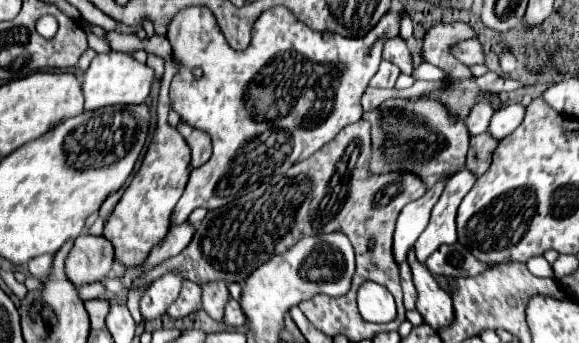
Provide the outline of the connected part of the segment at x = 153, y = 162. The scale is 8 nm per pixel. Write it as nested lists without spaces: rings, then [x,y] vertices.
[[[171,56],[165,62],[165,74],[161,78],[161,94],[159,94],[159,108],[157,108],[157,132],[153,136],[153,144],[149,146],[149,152],[145,154],[145,160],[131,180],[131,184],[125,188],[123,198],[115,206],[111,218],[105,224],[103,236],[113,242],[115,246],[115,260],[121,262],[125,268],[133,268],[143,264],[147,258],[147,252],[163,240],[169,232],[169,218],[179,202],[185,184],[189,180],[189,146],[181,138],[181,134],[167,124],[169,114],[169,84],[179,72],[179,64],[175,64],[175,56]]]

